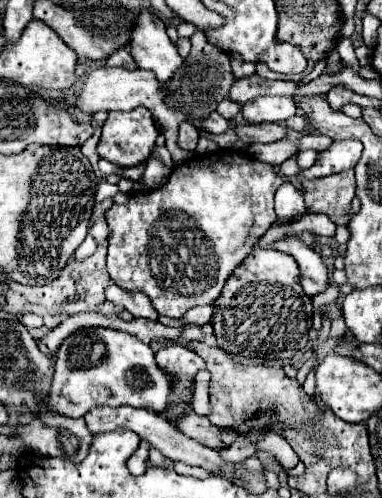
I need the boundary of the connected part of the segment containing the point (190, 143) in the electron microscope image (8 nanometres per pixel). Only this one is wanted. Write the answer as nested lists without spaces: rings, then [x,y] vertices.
[[[182,121],[180,129],[178,129],[178,145],[186,151],[194,151],[198,145],[198,131],[192,123]]]

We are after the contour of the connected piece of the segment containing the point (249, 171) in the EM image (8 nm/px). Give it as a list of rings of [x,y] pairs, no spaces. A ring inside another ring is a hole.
[[[228,151],[228,157],[224,157],[224,153],[212,153],[194,159],[194,163],[186,161],[172,171],[166,185],[144,193],[132,193],[128,203],[112,203],[106,211],[104,217],[112,231],[108,239],[110,279],[120,289],[148,295],[160,315],[174,319],[180,319],[190,307],[216,301],[232,269],[242,263],[254,243],[276,221],[274,193],[282,183],[284,179],[272,165],[240,151]]]

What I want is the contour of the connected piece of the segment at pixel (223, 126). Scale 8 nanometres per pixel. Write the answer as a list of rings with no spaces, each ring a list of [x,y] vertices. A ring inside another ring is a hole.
[[[216,111],[210,117],[206,117],[206,121],[200,121],[198,125],[202,125],[210,133],[226,133],[228,129],[232,129],[230,121],[224,119],[224,117],[220,117]]]

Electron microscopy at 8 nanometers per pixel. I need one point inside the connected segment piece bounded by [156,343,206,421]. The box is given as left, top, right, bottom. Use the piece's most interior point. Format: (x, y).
(177, 358)

